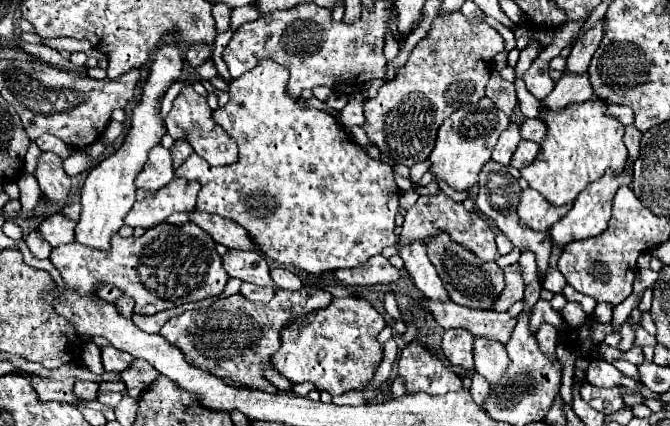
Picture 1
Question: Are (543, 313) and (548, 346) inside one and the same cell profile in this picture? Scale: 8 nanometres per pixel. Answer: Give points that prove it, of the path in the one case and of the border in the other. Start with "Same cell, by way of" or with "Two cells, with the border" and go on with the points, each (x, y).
Two cells, with the border (535, 334), (536, 331), (540, 328), (540, 325), (543, 325), (544, 323), (549, 323), (558, 330)

